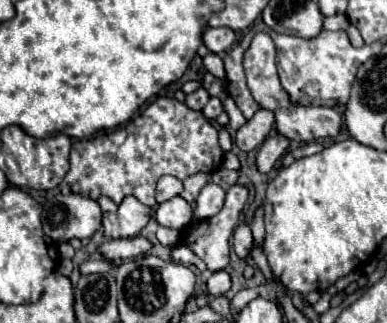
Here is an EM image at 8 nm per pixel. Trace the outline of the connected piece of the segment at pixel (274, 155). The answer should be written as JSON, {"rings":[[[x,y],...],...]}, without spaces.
{"rings":[[[274,134],[274,136],[266,138],[266,142],[260,146],[258,156],[256,156],[258,170],[268,174],[274,168],[276,160],[280,160],[282,154],[288,150],[288,146],[290,146],[290,140],[286,136],[282,136],[282,134]]]}

